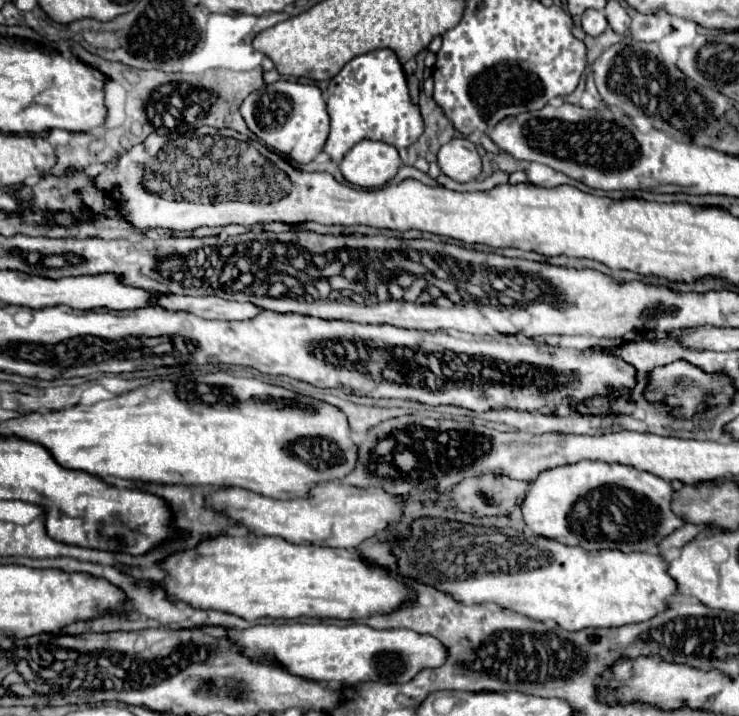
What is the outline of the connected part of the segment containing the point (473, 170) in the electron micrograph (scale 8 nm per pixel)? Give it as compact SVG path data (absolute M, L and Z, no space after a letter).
M457 137L439 149L441 171L455 181L471 181L481 173L481 157L467 137Z

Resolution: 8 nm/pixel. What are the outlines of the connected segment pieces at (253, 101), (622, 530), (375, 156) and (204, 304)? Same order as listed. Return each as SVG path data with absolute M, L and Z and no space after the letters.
M277 81L263 85L247 95L241 105L241 115L249 129L281 155L289 155L299 165L313 161L329 135L329 113L317 85L301 85L293 81Z
M579 461L539 473L519 507L535 535L587 551L619 549L623 553L655 553L659 539L685 525L669 507L671 493L673 487L667 481L647 471L619 463Z
M359 141L339 163L343 177L357 187L383 187L401 167L401 157L393 145L381 141Z
M171 295L167 299L169 311L189 311L205 319L253 319L263 311L263 307L257 307L253 303L239 303L239 301L227 301L221 297L187 297L187 295Z

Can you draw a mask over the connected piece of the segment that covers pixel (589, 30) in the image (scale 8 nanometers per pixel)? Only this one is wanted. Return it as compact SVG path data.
M587 9L583 15L581 15L581 25L583 25L583 31L587 35L601 35L607 27L607 17L603 11L597 11L597 9Z

